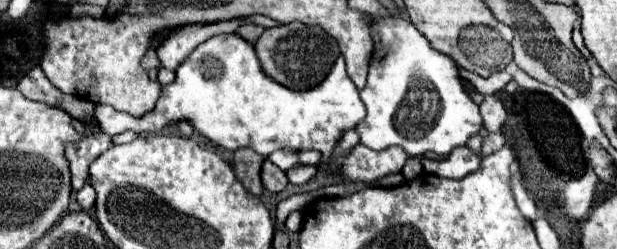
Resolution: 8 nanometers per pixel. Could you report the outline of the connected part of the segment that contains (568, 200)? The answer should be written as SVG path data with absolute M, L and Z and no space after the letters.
M590 169L584 177L580 179L570 179L564 189L562 189L562 199L564 199L564 211L572 221L582 219L592 201L594 201L594 189L596 189L598 177L594 175L594 171Z

